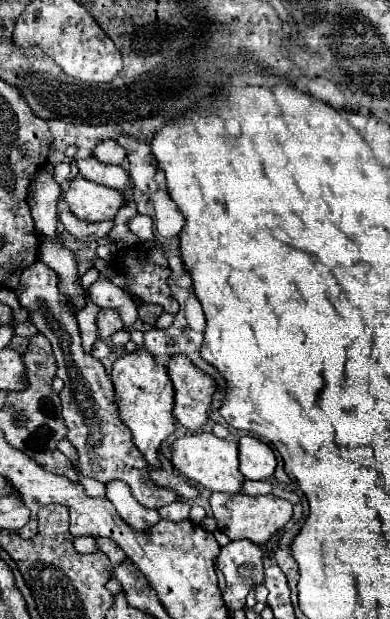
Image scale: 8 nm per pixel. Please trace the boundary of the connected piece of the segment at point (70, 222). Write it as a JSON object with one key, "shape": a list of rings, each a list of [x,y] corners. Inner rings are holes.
{"shape":[[[63,208],[61,214],[59,214],[59,222],[63,224],[63,228],[75,236],[77,240],[83,240],[83,242],[97,242],[99,238],[105,238],[107,232],[111,230],[113,222],[99,222],[99,224],[93,224],[93,222],[83,222],[79,220],[69,208]]]}

